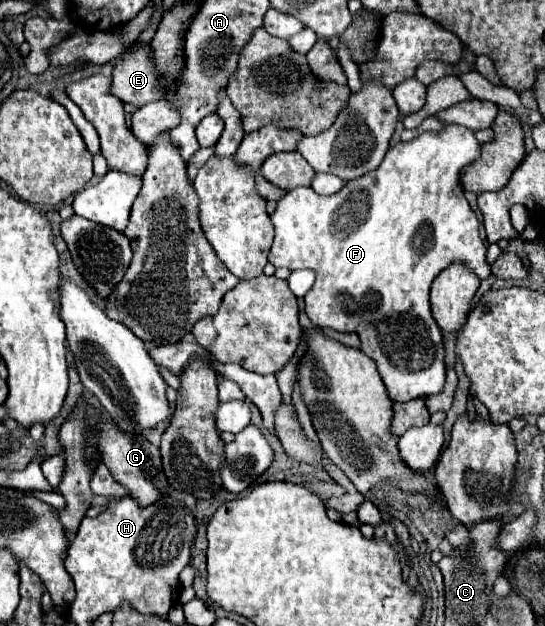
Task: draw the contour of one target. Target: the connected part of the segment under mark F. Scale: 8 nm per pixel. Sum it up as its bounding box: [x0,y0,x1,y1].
[269,123,491,401]

